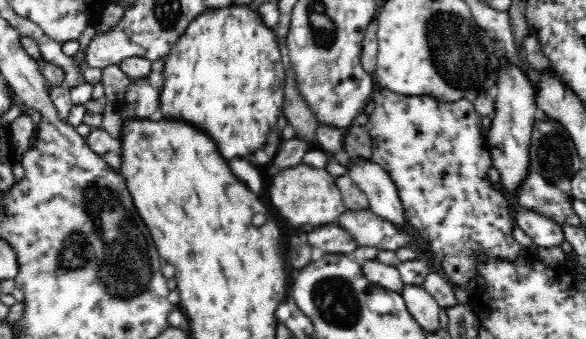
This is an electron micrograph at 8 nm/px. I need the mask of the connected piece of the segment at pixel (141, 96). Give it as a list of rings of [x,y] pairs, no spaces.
[[[149,78],[131,82],[122,101],[125,118],[134,120],[161,120],[160,93],[150,84]]]

